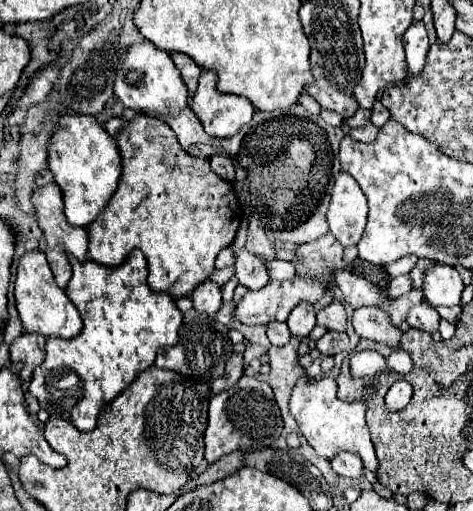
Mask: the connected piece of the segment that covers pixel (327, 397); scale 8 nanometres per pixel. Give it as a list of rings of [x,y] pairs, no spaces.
[[[307,375],[301,377],[301,381],[297,381],[297,385],[293,387],[289,411],[295,417],[297,425],[301,427],[301,433],[305,435],[309,445],[317,451],[317,455],[321,455],[325,459],[333,459],[341,451],[355,453],[363,459],[365,469],[375,473],[379,469],[379,461],[375,457],[375,449],[369,439],[369,429],[365,425],[365,405],[341,401],[337,397],[335,385],[337,383],[331,377],[321,377],[319,381],[315,381]]]

